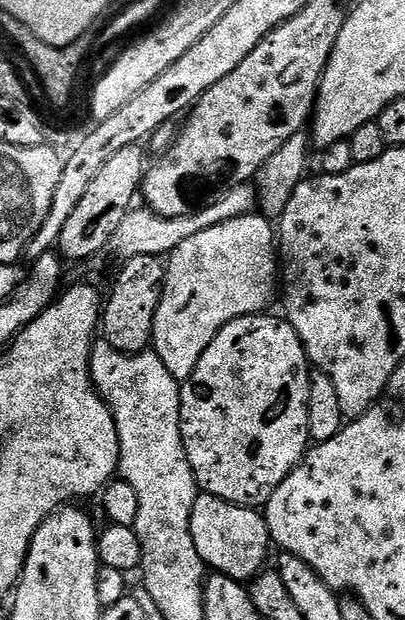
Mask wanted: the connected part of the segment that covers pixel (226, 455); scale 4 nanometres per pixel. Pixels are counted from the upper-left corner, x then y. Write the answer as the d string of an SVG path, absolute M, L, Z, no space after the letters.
M267 316L238 317L233 323L225 326L215 336L213 343L209 343L209 347L205 347L205 355L201 355L201 363L197 363L193 375L189 375L189 379L182 382L179 391L179 426L183 436L185 455L189 459L189 467L195 476L196 485L202 492L213 495L217 499L225 499L234 505L248 507L266 506L273 491L277 491L277 487L281 487L284 479L299 466L311 441L309 435L309 391L311 390L312 366L308 362L307 353L303 350L301 339L297 335L297 331L293 331L291 324L286 319L279 318L278 321L275 317Z

